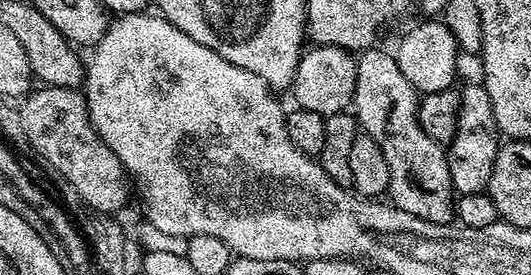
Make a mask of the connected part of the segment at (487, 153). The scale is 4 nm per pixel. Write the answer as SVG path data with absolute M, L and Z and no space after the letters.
M481 84L475 86L462 87L459 95L459 120L457 122L457 132L453 140L446 147L447 163L449 164L449 176L453 180L453 188L456 195L481 194L484 193L489 184L489 176L493 176L493 164L497 160L497 152L501 145L501 135L499 125L493 116L493 104L487 95L487 89Z

